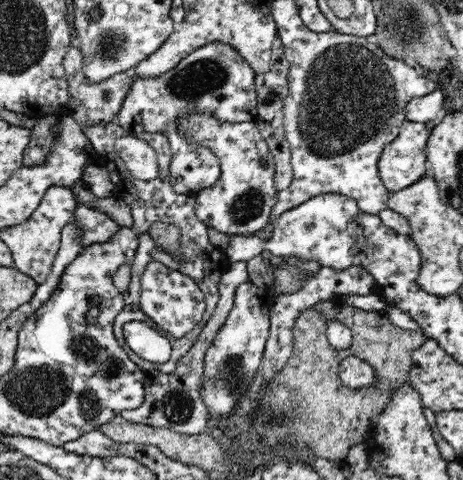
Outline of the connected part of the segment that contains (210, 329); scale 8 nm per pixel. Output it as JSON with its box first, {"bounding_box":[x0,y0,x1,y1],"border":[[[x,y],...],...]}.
{"bounding_box":[122,262,249,434],"border":[[[246,262],[232,263],[229,270],[221,275],[219,280],[219,293],[221,293],[221,300],[217,302],[217,308],[213,312],[213,316],[209,318],[209,322],[205,324],[201,334],[196,339],[192,348],[185,354],[177,366],[173,374],[163,374],[158,370],[152,370],[145,373],[144,389],[145,400],[140,407],[134,408],[135,410],[127,410],[122,413],[122,418],[131,423],[143,424],[146,426],[169,429],[181,434],[201,434],[208,431],[207,421],[210,420],[207,405],[203,402],[200,395],[200,390],[203,382],[204,359],[207,350],[213,345],[215,335],[229,312],[233,309],[235,302],[235,290],[237,286],[243,282],[249,281],[247,275]]]}

